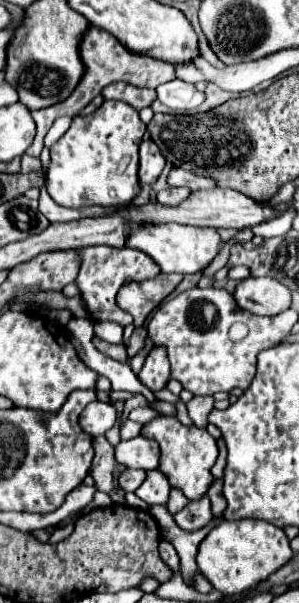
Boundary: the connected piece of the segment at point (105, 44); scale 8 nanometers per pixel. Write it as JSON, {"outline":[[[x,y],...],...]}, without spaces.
{"outline":[[[89,26],[83,32],[83,36],[79,40],[79,54],[81,54],[81,60],[85,64],[85,74],[81,76],[77,88],[73,90],[73,94],[65,102],[59,102],[57,106],[49,106],[49,108],[41,108],[41,110],[31,112],[31,116],[33,116],[35,124],[37,124],[37,136],[35,136],[33,144],[25,150],[25,154],[39,156],[41,150],[43,150],[43,138],[49,132],[49,128],[53,126],[53,122],[59,116],[75,118],[95,96],[101,94],[101,90],[107,84],[123,80],[123,82],[129,82],[129,84],[139,86],[139,88],[157,88],[159,84],[165,84],[165,82],[175,78],[175,70],[173,70],[173,66],[169,62],[151,58],[147,54],[135,54],[135,52],[127,50],[121,42],[117,42],[117,38],[113,38],[109,32],[105,32],[101,28],[95,28],[95,26]]]}

